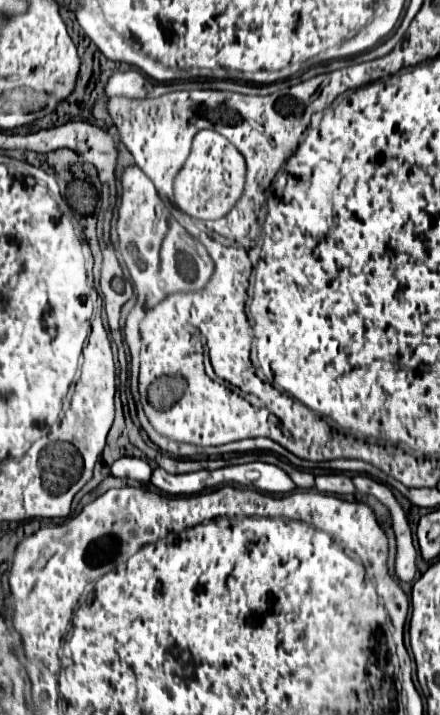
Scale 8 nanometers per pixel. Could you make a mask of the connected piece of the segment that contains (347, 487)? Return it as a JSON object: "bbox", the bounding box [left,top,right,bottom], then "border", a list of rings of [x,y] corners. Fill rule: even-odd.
{"bbox":[316,473,354,495],"border":[[[326,473],[326,475],[318,475],[316,477],[316,485],[318,491],[322,493],[334,493],[334,495],[346,495],[346,493],[354,493],[354,485],[352,479],[344,473]]]}

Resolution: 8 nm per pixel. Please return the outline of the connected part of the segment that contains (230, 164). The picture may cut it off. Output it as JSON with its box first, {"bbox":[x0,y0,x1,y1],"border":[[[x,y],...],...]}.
{"bbox":[174,131,244,219],"border":[[[198,131],[192,141],[192,151],[174,179],[174,205],[196,219],[220,219],[240,199],[244,175],[244,157],[226,137],[216,131]]]}

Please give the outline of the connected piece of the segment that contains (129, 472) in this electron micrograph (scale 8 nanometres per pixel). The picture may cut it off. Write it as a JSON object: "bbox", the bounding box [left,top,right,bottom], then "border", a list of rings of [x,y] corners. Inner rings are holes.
{"bbox":[110,457,152,483],"border":[[[120,457],[118,461],[112,463],[110,471],[114,477],[134,479],[140,483],[148,483],[152,475],[152,467],[144,459],[138,459],[138,457]]]}

